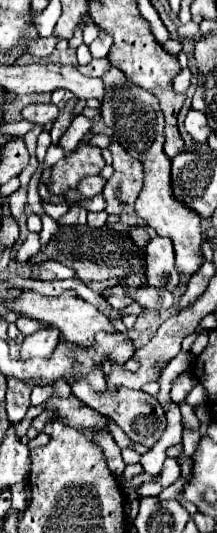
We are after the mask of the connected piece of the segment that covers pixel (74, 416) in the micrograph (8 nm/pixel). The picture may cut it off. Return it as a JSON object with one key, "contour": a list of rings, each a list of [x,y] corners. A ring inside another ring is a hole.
{"contour":[[[70,395],[68,399],[60,399],[60,397],[54,397],[48,401],[48,407],[46,411],[32,421],[32,427],[36,427],[38,431],[42,431],[44,423],[48,423],[48,413],[50,411],[58,411],[58,417],[68,423],[70,427],[74,429],[88,429],[88,431],[108,431],[108,417],[96,413],[94,409],[86,407],[80,399],[76,399],[74,395]]]}

